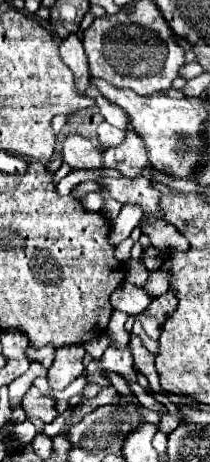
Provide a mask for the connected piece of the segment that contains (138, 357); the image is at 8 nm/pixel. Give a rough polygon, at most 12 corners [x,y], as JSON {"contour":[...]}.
{"contour":[[131,336],[129,348],[135,366],[143,372],[155,392],[161,392],[155,370],[155,356],[147,352],[137,336]]}

